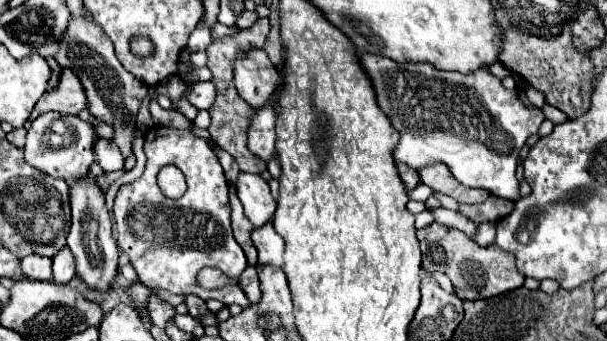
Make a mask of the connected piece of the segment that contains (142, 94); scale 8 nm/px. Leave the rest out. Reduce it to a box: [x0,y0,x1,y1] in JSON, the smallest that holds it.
[55,17,147,157]

